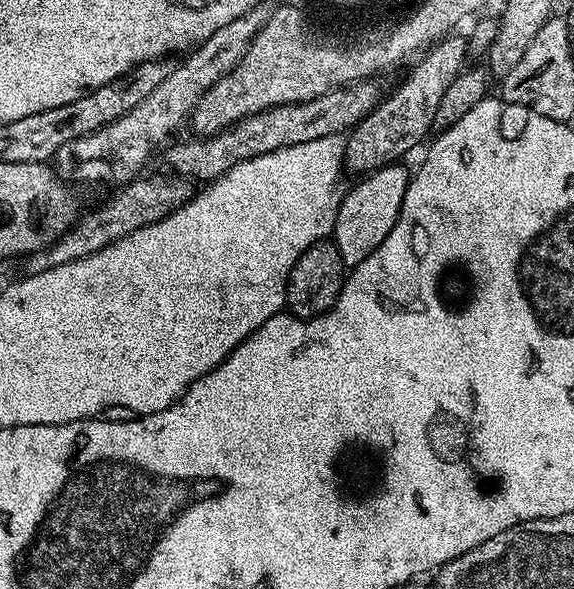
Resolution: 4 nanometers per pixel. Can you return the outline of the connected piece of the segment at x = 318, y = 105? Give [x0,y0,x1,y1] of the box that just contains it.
[167,79,381,183]

